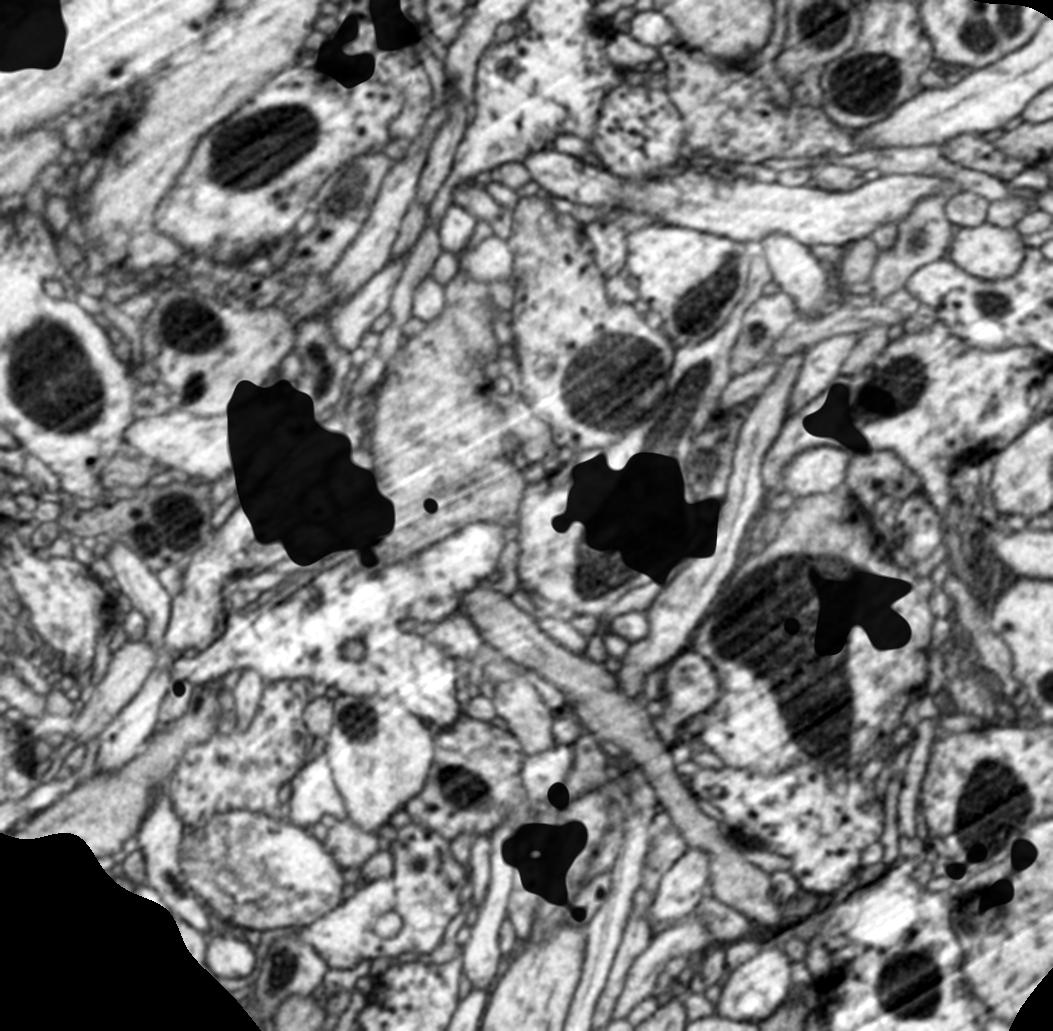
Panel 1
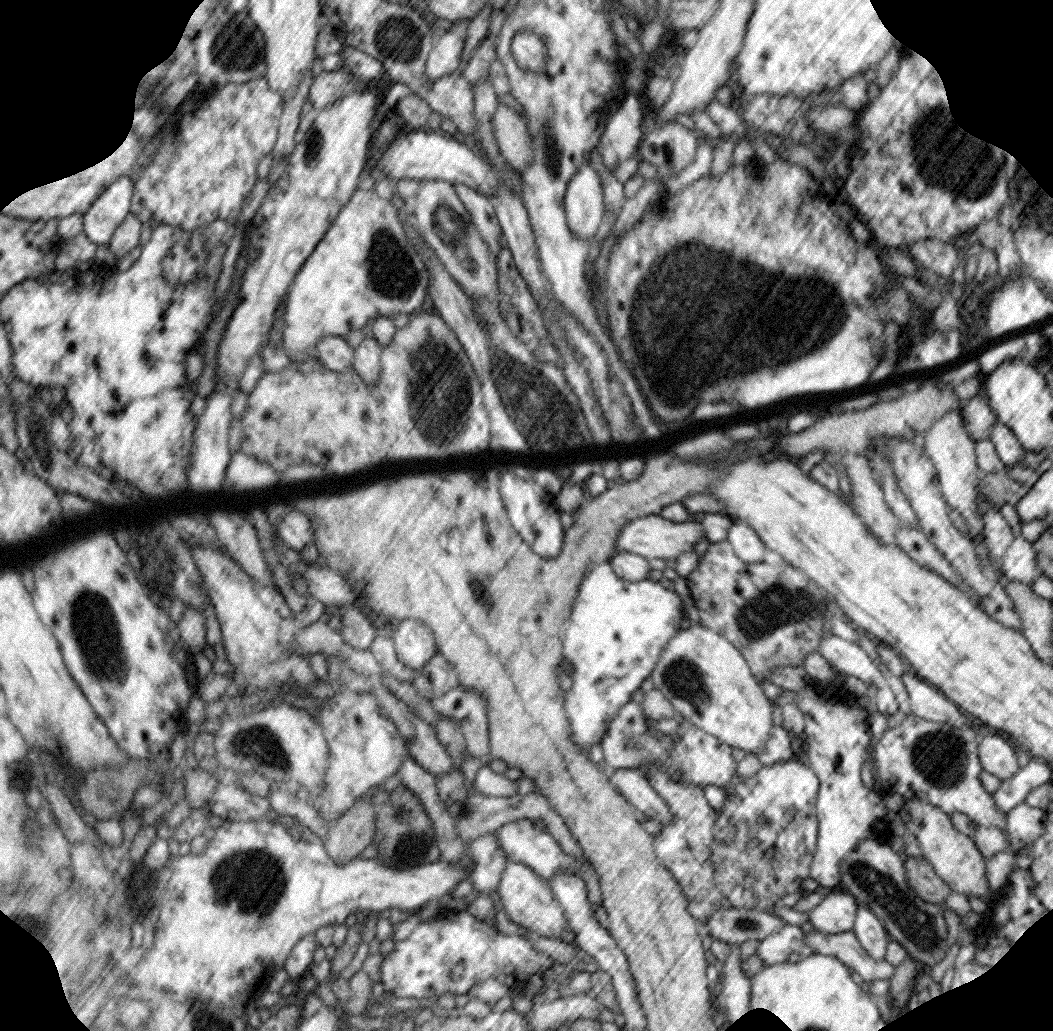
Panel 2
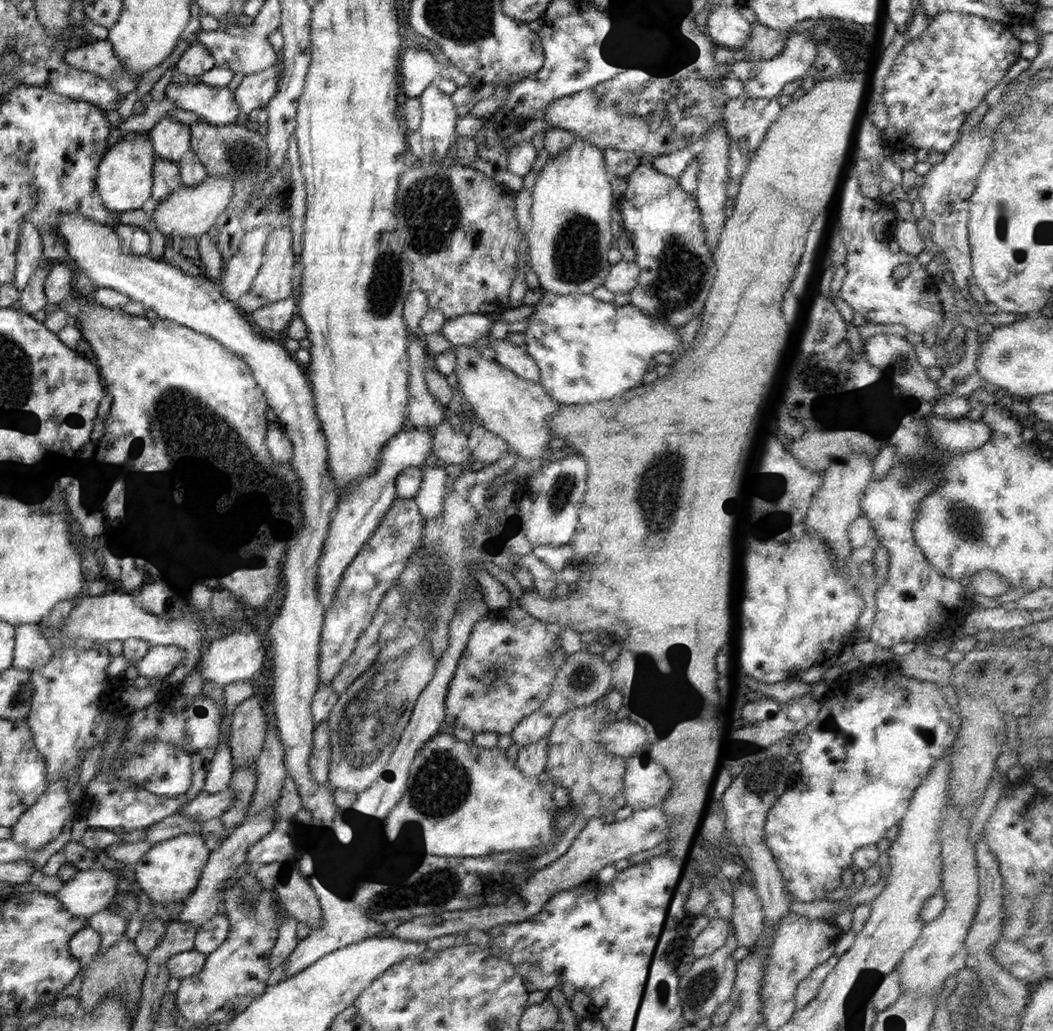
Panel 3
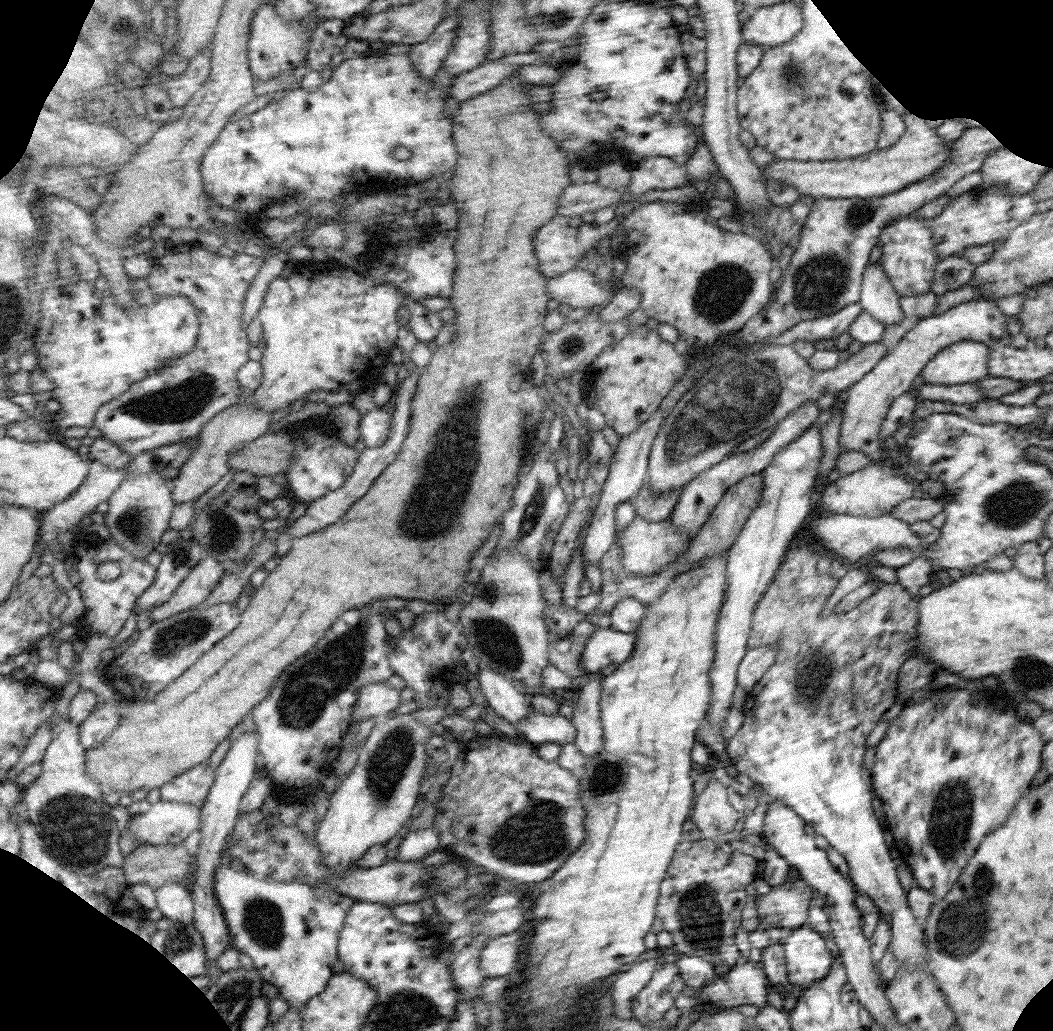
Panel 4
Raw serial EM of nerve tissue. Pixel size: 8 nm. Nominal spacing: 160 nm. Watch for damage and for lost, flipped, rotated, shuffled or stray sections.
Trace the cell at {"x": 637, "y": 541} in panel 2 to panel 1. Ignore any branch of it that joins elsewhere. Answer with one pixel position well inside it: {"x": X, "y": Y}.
{"x": 519, "y": 706}

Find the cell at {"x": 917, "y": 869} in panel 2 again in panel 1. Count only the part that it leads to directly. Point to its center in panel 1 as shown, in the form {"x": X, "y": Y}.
{"x": 298, "y": 1017}

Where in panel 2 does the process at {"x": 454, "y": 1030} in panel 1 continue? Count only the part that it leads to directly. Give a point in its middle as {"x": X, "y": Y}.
{"x": 927, "y": 703}

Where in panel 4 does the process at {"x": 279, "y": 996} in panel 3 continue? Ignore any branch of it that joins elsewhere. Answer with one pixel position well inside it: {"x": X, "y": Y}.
{"x": 918, "y": 151}

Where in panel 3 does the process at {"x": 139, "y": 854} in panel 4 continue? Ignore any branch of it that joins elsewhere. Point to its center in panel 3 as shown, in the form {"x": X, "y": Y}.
{"x": 766, "y": 43}

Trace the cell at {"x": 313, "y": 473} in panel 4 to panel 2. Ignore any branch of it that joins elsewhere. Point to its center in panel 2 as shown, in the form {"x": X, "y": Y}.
{"x": 361, "y": 751}

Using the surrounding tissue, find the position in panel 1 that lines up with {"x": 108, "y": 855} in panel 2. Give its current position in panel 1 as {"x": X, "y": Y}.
{"x": 50, "y": 197}

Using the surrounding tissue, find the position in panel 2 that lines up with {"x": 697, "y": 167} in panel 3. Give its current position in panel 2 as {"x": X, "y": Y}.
{"x": 701, "y": 823}

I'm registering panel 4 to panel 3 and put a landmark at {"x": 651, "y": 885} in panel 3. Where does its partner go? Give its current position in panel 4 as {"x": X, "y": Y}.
{"x": 575, "y": 148}

